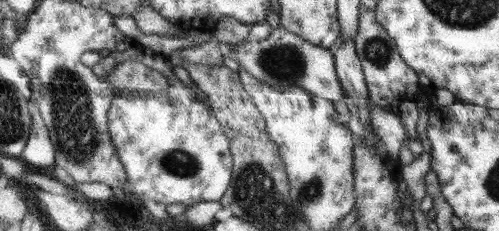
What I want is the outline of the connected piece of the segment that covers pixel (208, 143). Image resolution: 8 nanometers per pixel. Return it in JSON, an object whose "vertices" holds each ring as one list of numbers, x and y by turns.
{"vertices":[[134,43,133,46,111,53,100,59,91,69,100,78,107,78,117,64,134,60,145,64,152,70,157,70,168,79,168,88,164,92,141,93,138,90,122,90,116,92,111,100,110,112,107,114,109,130,117,154,125,166,131,184,130,192,134,197,154,200,160,204,180,203,191,205,197,202,219,201,228,186,231,185,234,172,234,155,231,153,231,140,227,138,222,124,218,124,215,114,208,110,206,104,194,98,194,89,186,88,173,73,172,63,161,53,155,52,144,45]]}

